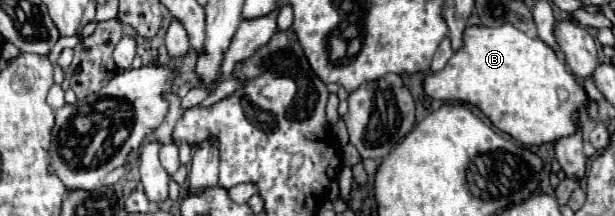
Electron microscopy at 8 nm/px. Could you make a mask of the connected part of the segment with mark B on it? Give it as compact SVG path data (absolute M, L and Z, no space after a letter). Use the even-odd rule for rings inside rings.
M501 24L499 28L467 26L463 32L463 46L453 54L443 70L431 72L423 78L423 90L435 100L477 106L493 122L493 126L507 132L523 146L539 146L545 142L555 142L561 136L571 136L579 120L579 110L587 100L585 90L577 84L575 76L565 68L555 52L539 38L529 38L513 24Z

